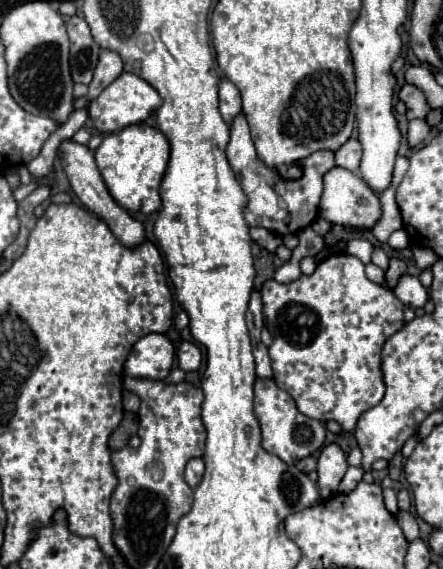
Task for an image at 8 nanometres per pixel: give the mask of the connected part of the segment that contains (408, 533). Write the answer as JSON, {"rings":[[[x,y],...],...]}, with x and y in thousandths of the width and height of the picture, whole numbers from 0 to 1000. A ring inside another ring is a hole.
{"rings":[[[901,896],[894,903],[894,914],[910,931],[912,942],[928,953],[946,944],[946,924],[941,923],[937,909],[923,898]]]}

